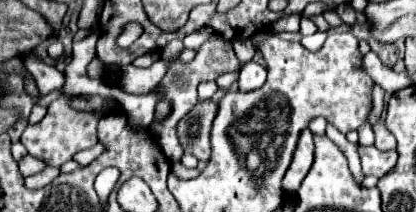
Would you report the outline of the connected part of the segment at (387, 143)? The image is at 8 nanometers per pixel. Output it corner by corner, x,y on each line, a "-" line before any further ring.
378,121
372,129
374,129
374,133
376,133
376,143
374,143
374,145
376,145
380,151
396,149
396,141
394,141
394,137
388,133
388,129
384,127
382,121

